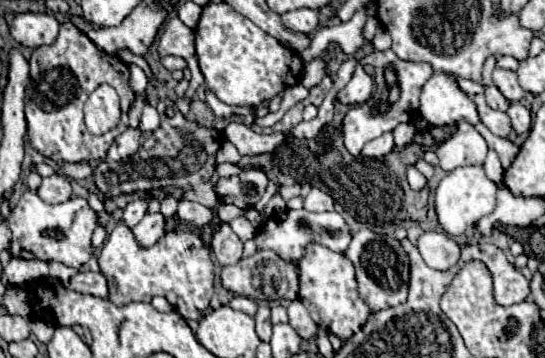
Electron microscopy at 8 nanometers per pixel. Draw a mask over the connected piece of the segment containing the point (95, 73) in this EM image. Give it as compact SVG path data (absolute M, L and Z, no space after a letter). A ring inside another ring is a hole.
M72 22L60 26L56 42L40 46L30 58L30 84L26 88L26 120L28 120L28 140L34 150L50 158L56 164L62 162L100 162L114 138L128 128L128 108L134 102L134 92L128 84L128 66L112 54L98 50L86 34L82 34ZM100 84L112 86L120 96L122 118L116 128L104 136L94 136L84 124L84 102L88 92L96 90Z

